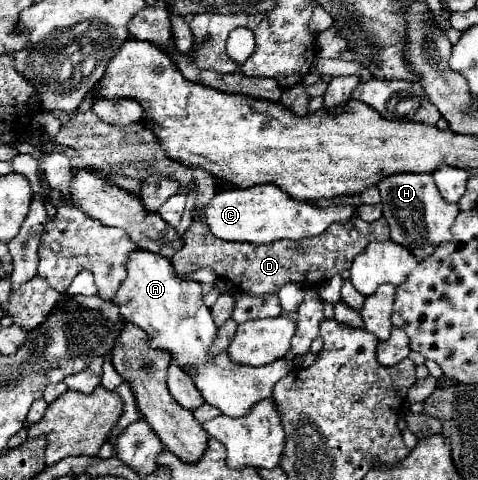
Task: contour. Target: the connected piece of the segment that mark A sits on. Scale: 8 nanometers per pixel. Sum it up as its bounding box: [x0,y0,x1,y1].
[111,251,291,417]

